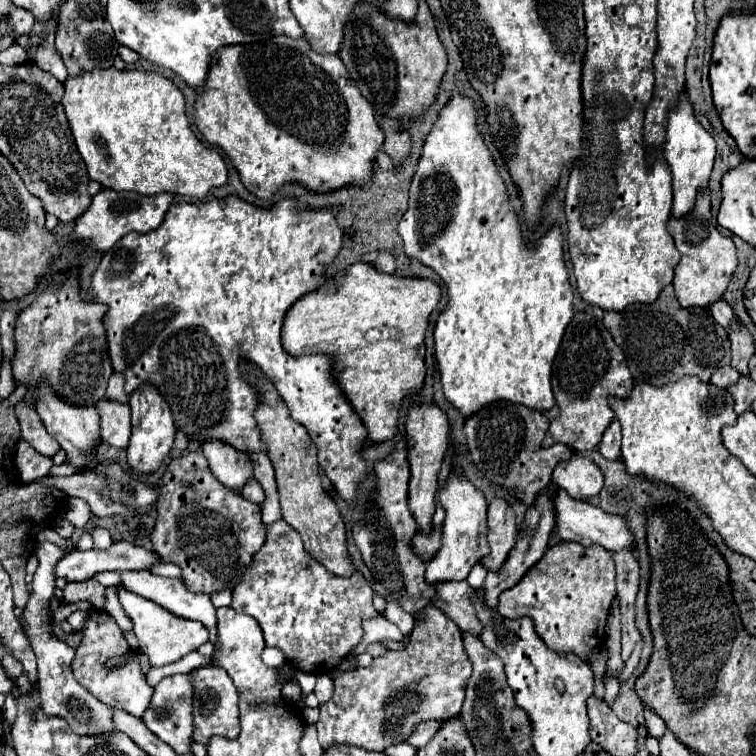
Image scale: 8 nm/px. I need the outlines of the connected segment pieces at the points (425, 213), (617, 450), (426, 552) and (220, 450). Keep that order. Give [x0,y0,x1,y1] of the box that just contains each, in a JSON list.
[[397,93,575,417],[599,419,621,459],[413,501,445,561],[201,439,253,491]]

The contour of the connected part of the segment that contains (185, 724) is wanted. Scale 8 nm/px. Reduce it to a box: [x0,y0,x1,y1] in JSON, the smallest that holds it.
[143,675,193,753]

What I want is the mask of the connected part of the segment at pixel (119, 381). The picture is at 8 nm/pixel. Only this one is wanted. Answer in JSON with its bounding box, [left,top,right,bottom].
[107,373,129,403]

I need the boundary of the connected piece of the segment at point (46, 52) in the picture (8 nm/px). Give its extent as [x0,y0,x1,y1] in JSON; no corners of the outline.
[35,33,67,81]

